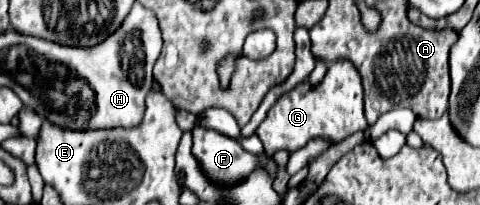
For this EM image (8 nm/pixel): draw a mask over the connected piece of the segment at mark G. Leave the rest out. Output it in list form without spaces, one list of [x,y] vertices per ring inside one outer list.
[[[335,61],[331,63],[325,79],[317,89],[311,89],[309,83],[301,83],[287,95],[283,95],[273,109],[269,111],[267,119],[259,125],[257,135],[263,143],[267,155],[273,155],[279,149],[299,151],[307,141],[315,137],[323,137],[331,143],[339,143],[355,131],[365,131],[369,127],[365,113],[363,113],[363,87],[361,77],[351,65],[351,61]]]

